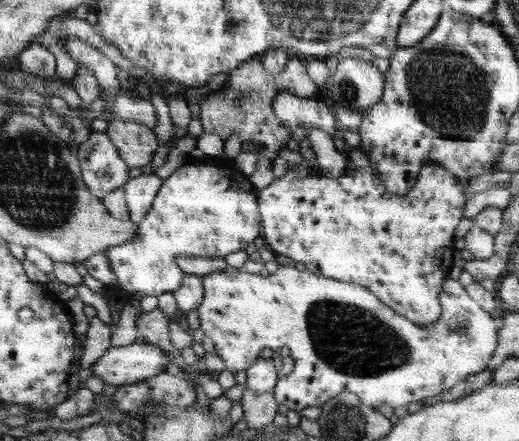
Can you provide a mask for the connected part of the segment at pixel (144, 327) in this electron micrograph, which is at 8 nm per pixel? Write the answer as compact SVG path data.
M160 309L142 313L136 319L141 340L149 344L159 345L173 360L178 360L181 356L181 350L172 346L169 325L167 316Z

